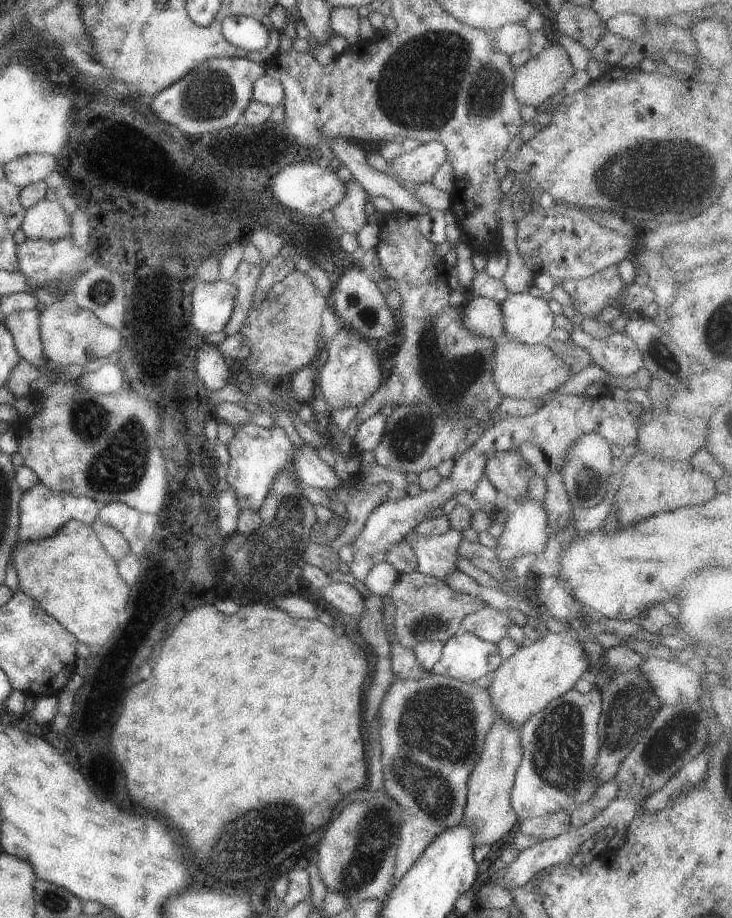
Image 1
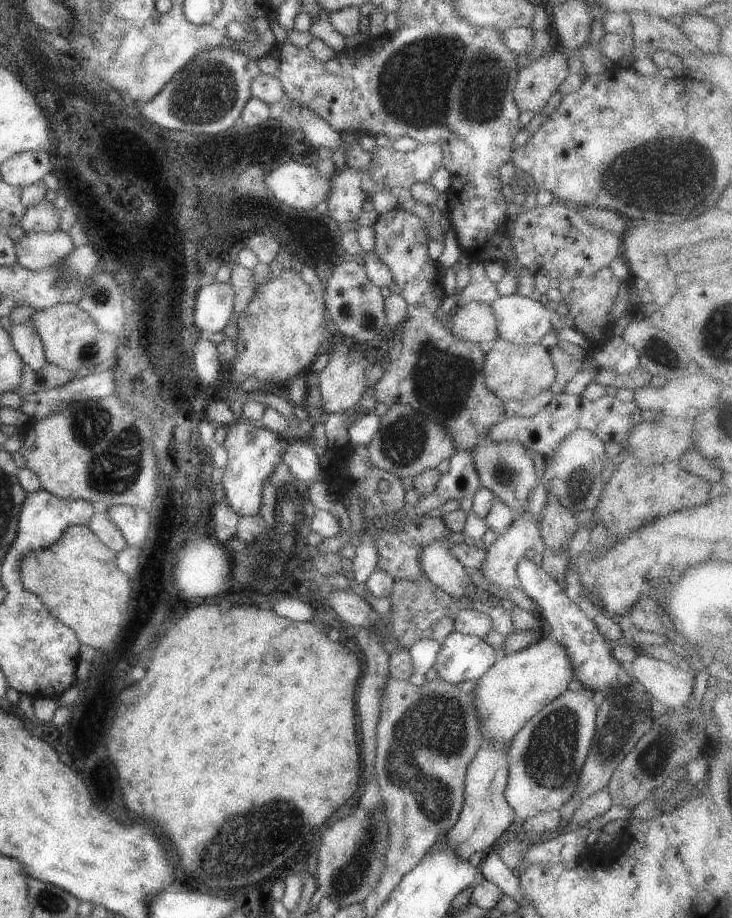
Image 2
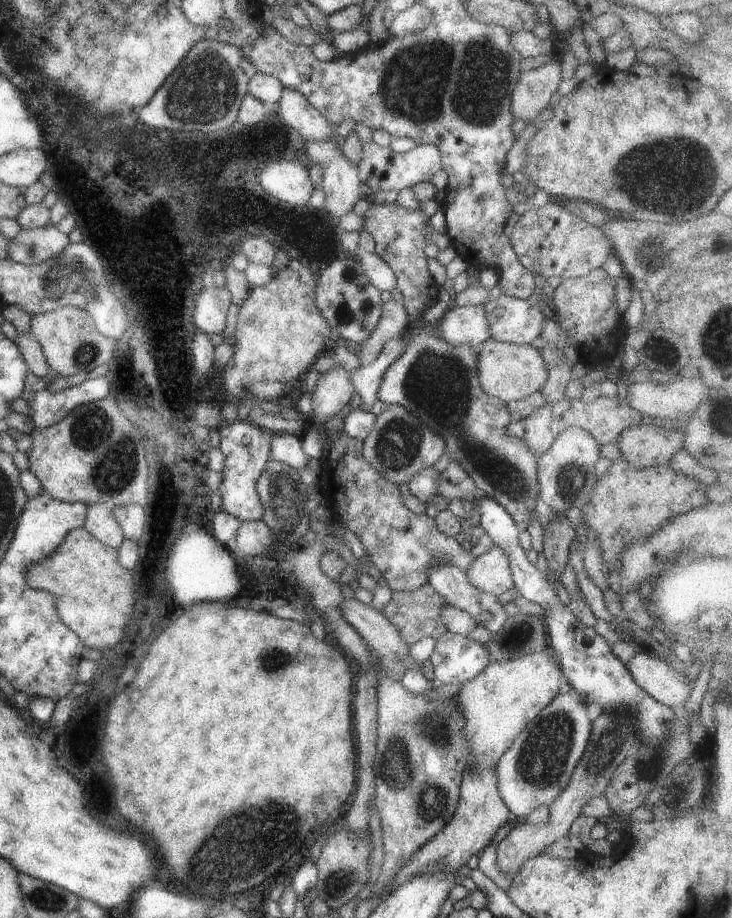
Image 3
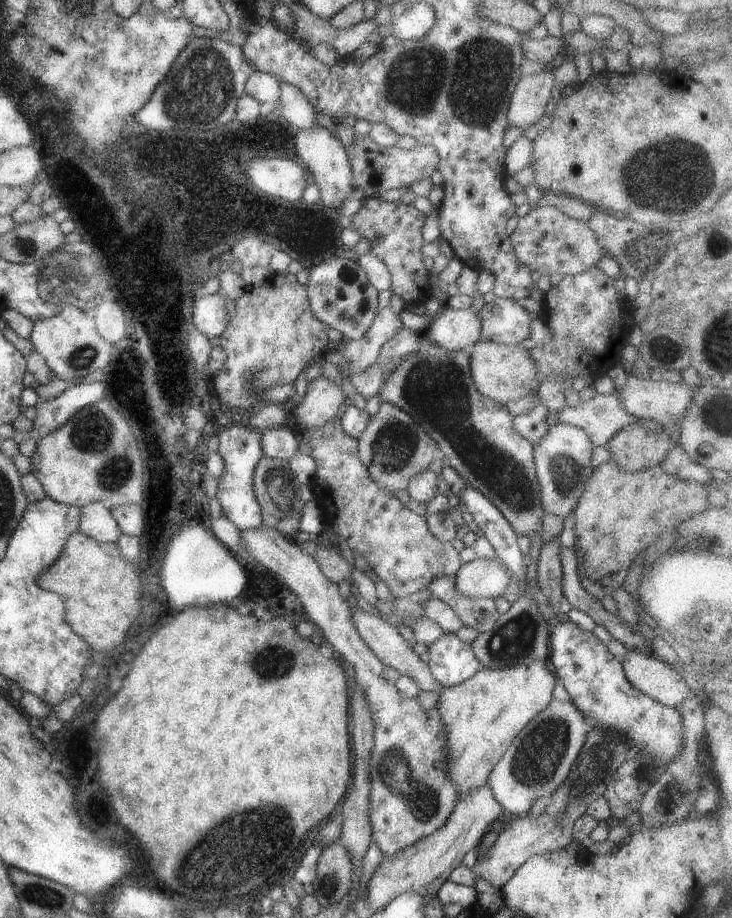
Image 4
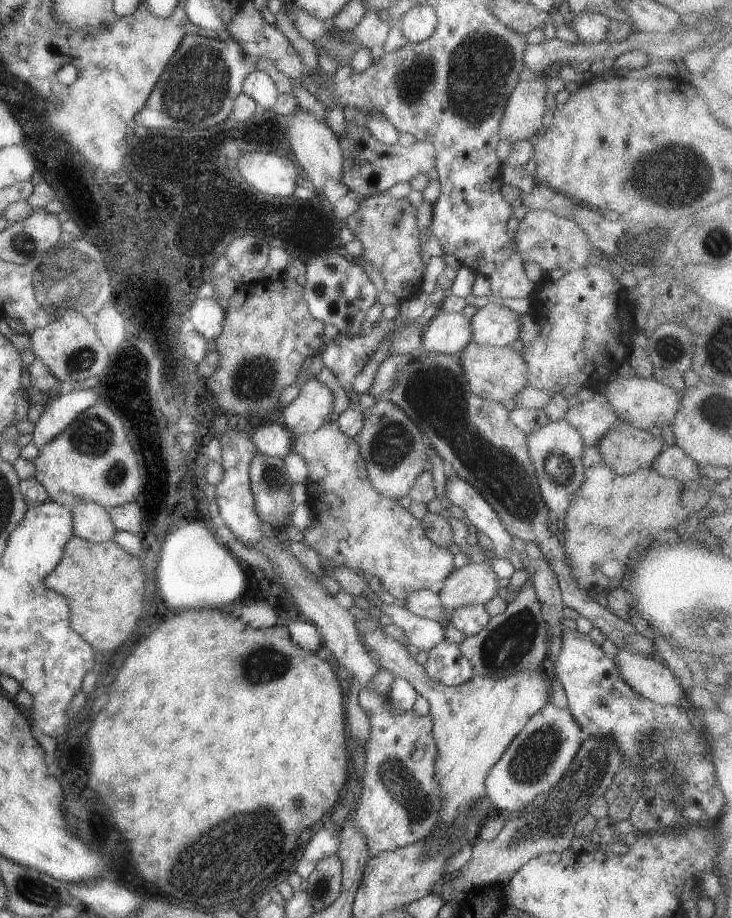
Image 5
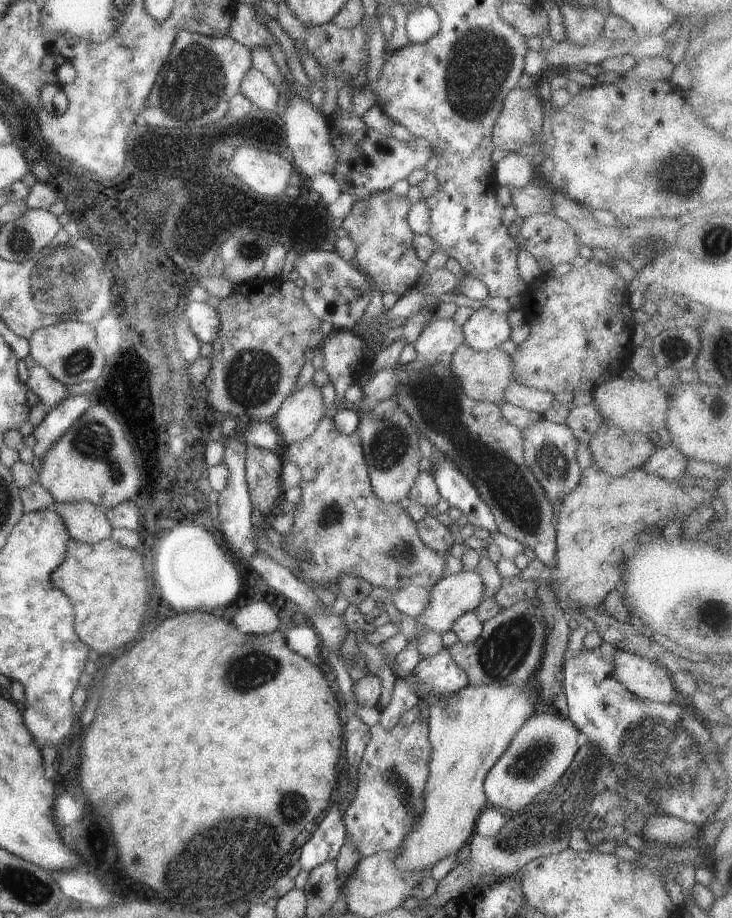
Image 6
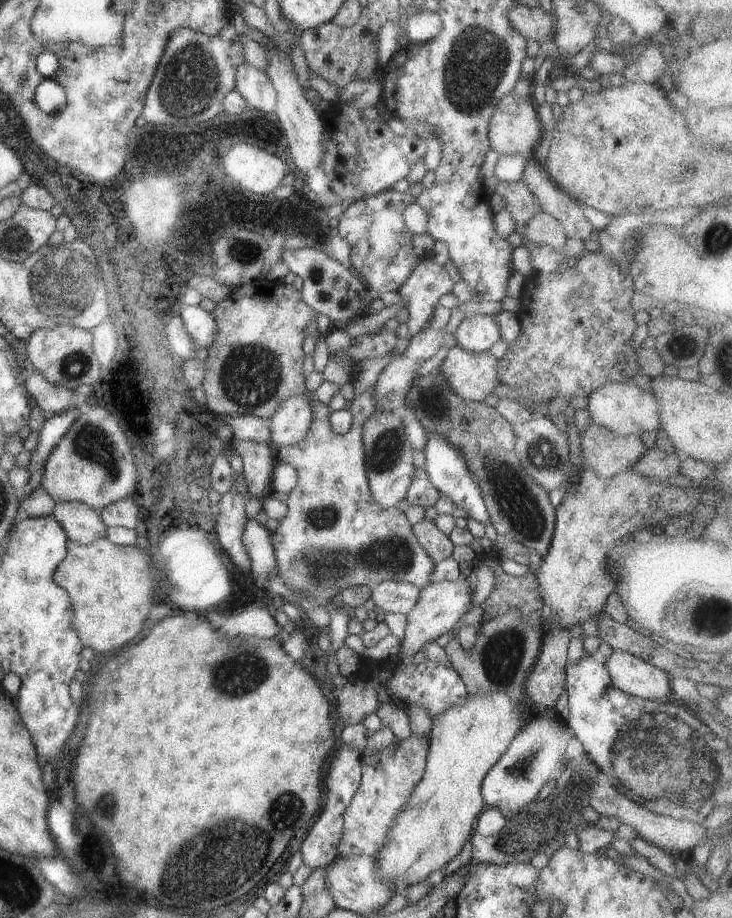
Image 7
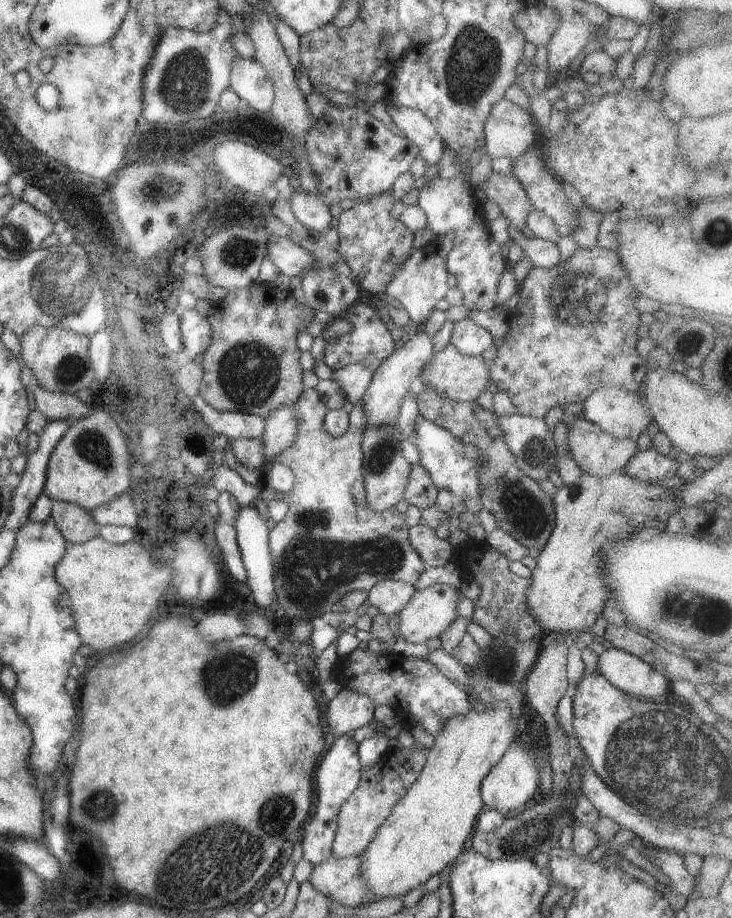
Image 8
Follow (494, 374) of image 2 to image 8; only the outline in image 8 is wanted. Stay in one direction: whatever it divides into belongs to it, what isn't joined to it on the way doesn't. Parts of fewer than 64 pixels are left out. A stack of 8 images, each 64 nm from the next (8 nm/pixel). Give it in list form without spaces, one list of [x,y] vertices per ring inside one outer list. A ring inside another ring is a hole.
[[[448,344],[444,349],[434,351],[424,366],[420,368],[416,387],[428,387],[451,401],[472,403],[480,394],[486,392],[486,382],[488,382],[491,364],[492,362],[485,360],[482,355],[468,356],[454,348],[452,344]]]

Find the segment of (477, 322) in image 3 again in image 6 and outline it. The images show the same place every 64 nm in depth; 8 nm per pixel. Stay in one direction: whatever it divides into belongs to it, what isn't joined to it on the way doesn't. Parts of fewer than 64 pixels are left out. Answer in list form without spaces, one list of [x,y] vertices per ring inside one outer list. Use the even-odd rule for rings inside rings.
[[[434,317],[413,342],[413,347],[419,358],[430,361],[442,354],[445,357],[451,356],[462,343],[461,326],[453,318],[444,320]]]

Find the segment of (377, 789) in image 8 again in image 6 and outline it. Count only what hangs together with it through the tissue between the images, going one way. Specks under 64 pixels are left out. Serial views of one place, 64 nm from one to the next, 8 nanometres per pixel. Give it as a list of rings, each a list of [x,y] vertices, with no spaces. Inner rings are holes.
[[[398,722],[394,725],[392,730],[386,731],[385,728],[377,724],[371,728],[371,739],[368,742],[367,747],[365,748],[364,754],[362,755],[362,761],[359,764],[358,769],[358,783],[356,787],[356,793],[354,798],[347,806],[347,809],[343,812],[343,821],[345,824],[345,835],[346,843],[350,843],[358,851],[360,856],[368,856],[379,853],[380,851],[394,851],[399,846],[400,843],[404,840],[404,837],[407,835],[408,831],[411,831],[412,827],[415,827],[416,821],[419,819],[419,814],[423,811],[423,802],[424,802],[424,785],[428,780],[429,770],[429,756],[432,750],[432,745],[429,739],[429,724],[427,722],[414,722],[410,726],[403,725]]]

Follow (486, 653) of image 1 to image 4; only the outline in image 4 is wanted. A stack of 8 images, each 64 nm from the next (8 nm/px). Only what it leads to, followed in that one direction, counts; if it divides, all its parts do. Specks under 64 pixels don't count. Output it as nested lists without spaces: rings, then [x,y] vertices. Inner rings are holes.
[[[444,633],[427,650],[426,662],[433,677],[444,686],[454,686],[474,676],[481,668],[481,664],[475,653],[472,652],[471,644],[462,642],[454,633]]]

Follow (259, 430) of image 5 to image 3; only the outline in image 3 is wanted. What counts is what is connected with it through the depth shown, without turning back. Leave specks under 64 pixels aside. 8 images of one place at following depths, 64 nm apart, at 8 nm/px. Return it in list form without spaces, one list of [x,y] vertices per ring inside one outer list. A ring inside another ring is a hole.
[[[270,433],[271,458],[289,464],[293,469],[305,467],[310,458],[302,450],[302,435]]]

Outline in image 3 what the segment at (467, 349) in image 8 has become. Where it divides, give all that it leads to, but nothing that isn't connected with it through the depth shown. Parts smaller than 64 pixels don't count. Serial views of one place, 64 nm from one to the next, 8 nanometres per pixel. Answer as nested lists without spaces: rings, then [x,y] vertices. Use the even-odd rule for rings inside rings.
[[[506,295],[486,302],[483,307],[491,338],[515,345],[528,345],[538,338],[544,319],[550,316],[541,304],[532,305],[527,300]]]

